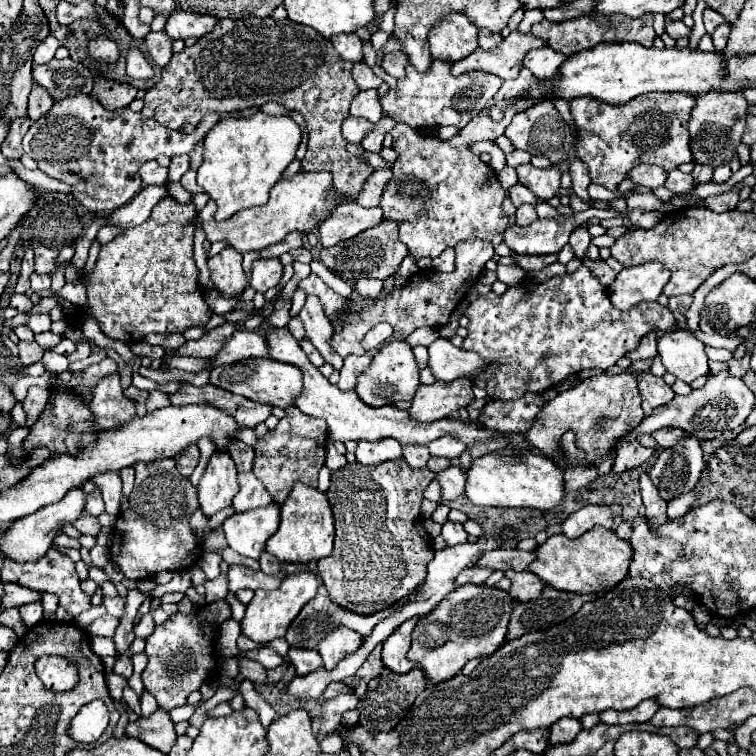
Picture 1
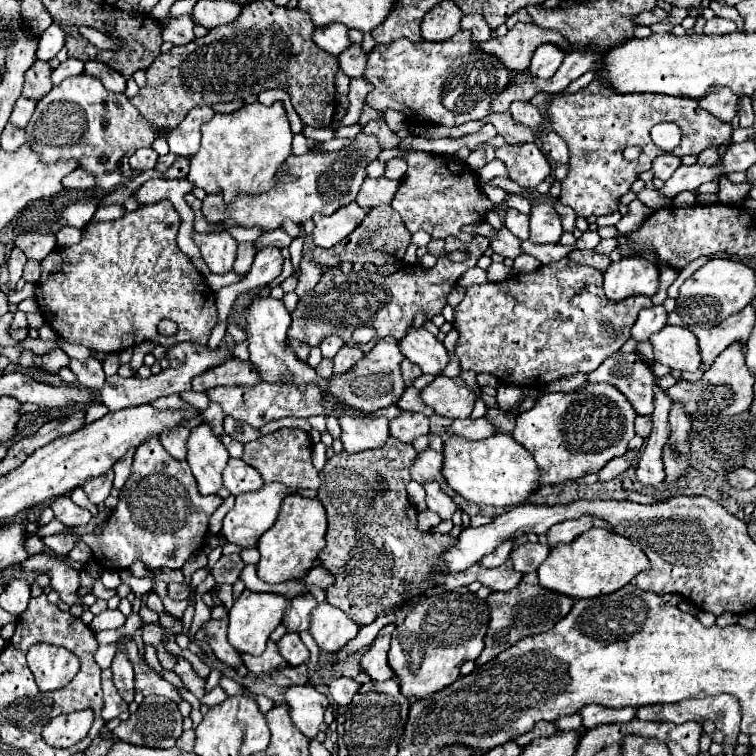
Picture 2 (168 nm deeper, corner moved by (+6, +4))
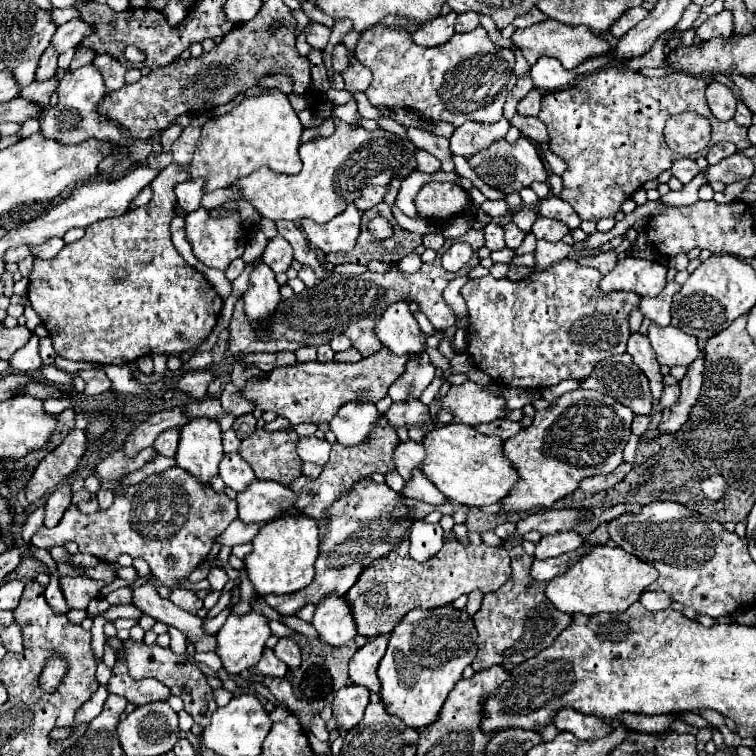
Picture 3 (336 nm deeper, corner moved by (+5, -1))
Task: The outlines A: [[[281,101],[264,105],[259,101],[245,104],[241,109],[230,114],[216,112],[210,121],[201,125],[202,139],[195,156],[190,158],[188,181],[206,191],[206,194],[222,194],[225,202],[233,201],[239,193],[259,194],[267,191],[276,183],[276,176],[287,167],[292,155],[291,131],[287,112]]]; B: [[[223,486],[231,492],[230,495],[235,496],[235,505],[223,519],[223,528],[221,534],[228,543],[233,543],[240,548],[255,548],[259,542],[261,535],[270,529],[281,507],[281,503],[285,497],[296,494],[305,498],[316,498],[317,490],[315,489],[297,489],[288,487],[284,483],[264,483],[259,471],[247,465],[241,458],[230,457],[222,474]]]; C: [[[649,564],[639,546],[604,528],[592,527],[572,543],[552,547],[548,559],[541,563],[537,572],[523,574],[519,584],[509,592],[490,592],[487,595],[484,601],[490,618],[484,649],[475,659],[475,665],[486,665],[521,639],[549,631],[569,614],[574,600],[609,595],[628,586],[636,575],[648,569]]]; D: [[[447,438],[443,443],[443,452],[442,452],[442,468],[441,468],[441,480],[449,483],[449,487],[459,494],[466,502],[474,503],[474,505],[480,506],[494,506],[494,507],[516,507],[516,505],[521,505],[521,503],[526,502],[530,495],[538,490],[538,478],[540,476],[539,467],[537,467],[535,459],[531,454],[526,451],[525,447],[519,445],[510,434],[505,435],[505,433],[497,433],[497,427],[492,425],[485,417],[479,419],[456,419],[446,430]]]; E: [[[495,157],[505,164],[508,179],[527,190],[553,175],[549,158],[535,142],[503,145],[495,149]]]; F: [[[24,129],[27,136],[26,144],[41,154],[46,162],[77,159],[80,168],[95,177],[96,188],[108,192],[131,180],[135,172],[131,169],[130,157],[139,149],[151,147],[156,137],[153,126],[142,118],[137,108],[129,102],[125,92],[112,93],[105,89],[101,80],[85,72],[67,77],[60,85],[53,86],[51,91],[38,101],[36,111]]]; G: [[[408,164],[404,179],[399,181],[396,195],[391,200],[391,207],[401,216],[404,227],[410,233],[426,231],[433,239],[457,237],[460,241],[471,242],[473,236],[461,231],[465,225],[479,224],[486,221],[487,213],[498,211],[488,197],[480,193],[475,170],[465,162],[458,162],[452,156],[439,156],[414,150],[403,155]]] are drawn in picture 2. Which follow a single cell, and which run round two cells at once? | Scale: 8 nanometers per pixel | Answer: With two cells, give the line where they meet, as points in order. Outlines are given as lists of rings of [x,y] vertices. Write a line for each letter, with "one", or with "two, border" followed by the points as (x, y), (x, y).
A: one
B: two, border (264, 483), (256, 490), (240, 492), (235, 496)
C: two, border (536, 572), (537, 582), (540, 586), (555, 593), (564, 594), (572, 601)
D: two, border (497, 433), (479, 440), (469, 440), (457, 434), (450, 434), (448, 436)
E: one
F: one
G: one

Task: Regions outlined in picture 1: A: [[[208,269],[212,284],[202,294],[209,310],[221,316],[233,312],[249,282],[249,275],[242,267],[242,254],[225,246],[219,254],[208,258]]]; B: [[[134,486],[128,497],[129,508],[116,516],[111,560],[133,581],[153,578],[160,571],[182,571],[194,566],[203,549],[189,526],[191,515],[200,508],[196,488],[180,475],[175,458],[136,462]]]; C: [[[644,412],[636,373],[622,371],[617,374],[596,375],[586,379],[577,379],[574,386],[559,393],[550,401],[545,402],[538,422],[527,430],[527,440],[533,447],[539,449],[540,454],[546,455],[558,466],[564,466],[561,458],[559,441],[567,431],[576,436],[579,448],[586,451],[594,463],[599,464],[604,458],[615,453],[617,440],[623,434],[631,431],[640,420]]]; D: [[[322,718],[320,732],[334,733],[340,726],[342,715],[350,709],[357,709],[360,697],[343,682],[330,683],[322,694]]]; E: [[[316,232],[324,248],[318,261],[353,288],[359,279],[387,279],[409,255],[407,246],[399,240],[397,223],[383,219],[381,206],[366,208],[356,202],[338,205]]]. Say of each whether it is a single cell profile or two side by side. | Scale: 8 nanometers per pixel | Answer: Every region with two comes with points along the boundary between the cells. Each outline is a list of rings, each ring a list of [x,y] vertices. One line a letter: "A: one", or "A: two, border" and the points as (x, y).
A: two, border (211, 287), (224, 298), (238, 298)
B: one
C: one
D: two, border (351, 692), (344, 692), (333, 698), (321, 699)
E: two, border (383, 220), (351, 238), (324, 248)

